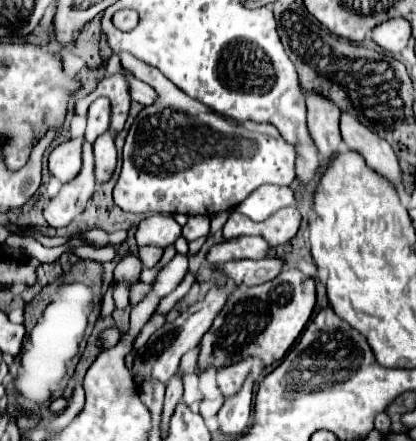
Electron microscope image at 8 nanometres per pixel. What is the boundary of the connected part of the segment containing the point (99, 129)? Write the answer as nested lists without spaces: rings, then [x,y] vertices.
[[[99,97],[91,107],[89,107],[89,117],[87,117],[87,131],[85,139],[93,143],[101,133],[109,129],[111,123],[111,101],[105,97]]]

